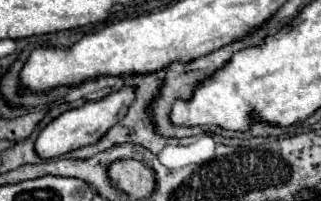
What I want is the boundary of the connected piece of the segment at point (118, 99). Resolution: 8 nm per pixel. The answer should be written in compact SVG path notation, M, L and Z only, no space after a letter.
M124 87L120 91L114 91L114 93L106 95L100 101L88 101L86 105L82 105L78 109L70 109L70 111L62 113L60 117L50 121L40 131L40 135L36 139L38 157L40 159L54 159L54 157L62 157L62 155L66 155L74 149L80 149L84 145L92 145L94 141L98 141L110 127L114 127L126 115L132 101L134 101L134 89Z

